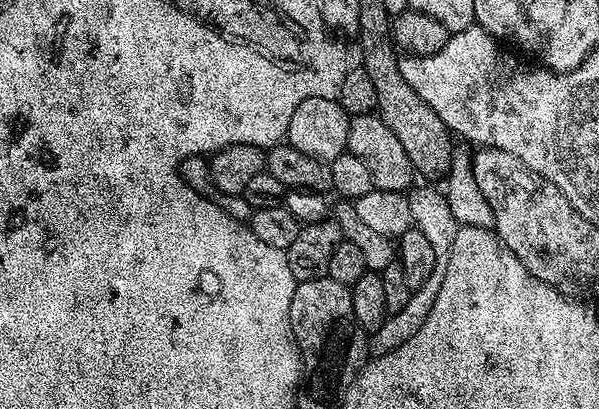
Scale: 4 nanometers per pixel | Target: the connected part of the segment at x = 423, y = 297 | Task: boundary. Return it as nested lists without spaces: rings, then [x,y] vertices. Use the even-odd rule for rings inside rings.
[[[417,186],[409,192],[409,207],[412,209],[414,224],[420,229],[424,237],[431,242],[432,251],[436,255],[436,265],[433,269],[432,276],[428,277],[424,285],[411,292],[411,297],[407,305],[399,314],[387,316],[384,325],[373,332],[369,342],[369,352],[375,355],[387,355],[394,348],[399,348],[404,341],[408,341],[413,333],[420,329],[420,325],[431,311],[432,305],[435,304],[436,296],[440,293],[440,286],[444,283],[444,276],[447,272],[448,254],[451,252],[452,241],[459,229],[459,221],[454,218],[450,207],[449,198],[430,187]]]

